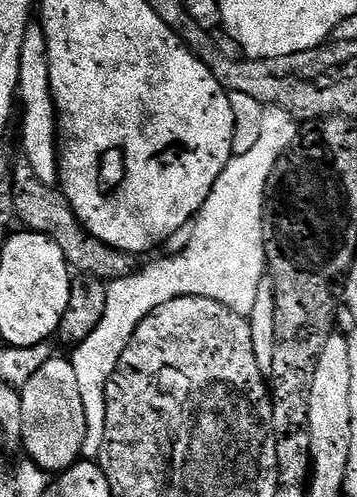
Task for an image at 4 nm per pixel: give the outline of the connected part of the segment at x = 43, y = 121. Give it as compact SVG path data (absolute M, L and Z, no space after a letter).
M39 26L25 29L17 78L19 116L21 112L21 148L25 151L24 163L39 178L39 182L56 185L59 180L59 133L57 131L57 108L53 105L53 91L49 85L49 55L45 31Z

